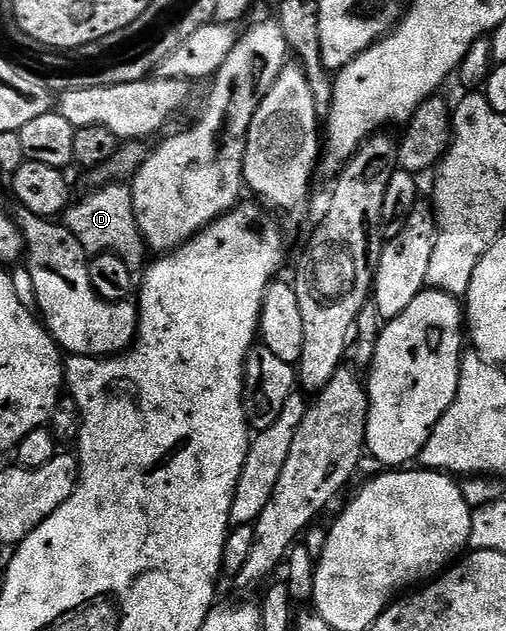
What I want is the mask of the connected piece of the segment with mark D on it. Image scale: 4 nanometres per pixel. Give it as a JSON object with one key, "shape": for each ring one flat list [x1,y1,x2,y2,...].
{"shape":[[120,184,101,185,81,202,73,201,62,215,62,225,76,237,78,244,82,244,82,248,89,255,116,254,136,272,145,265,146,243,134,216,131,185,116,185]]}

